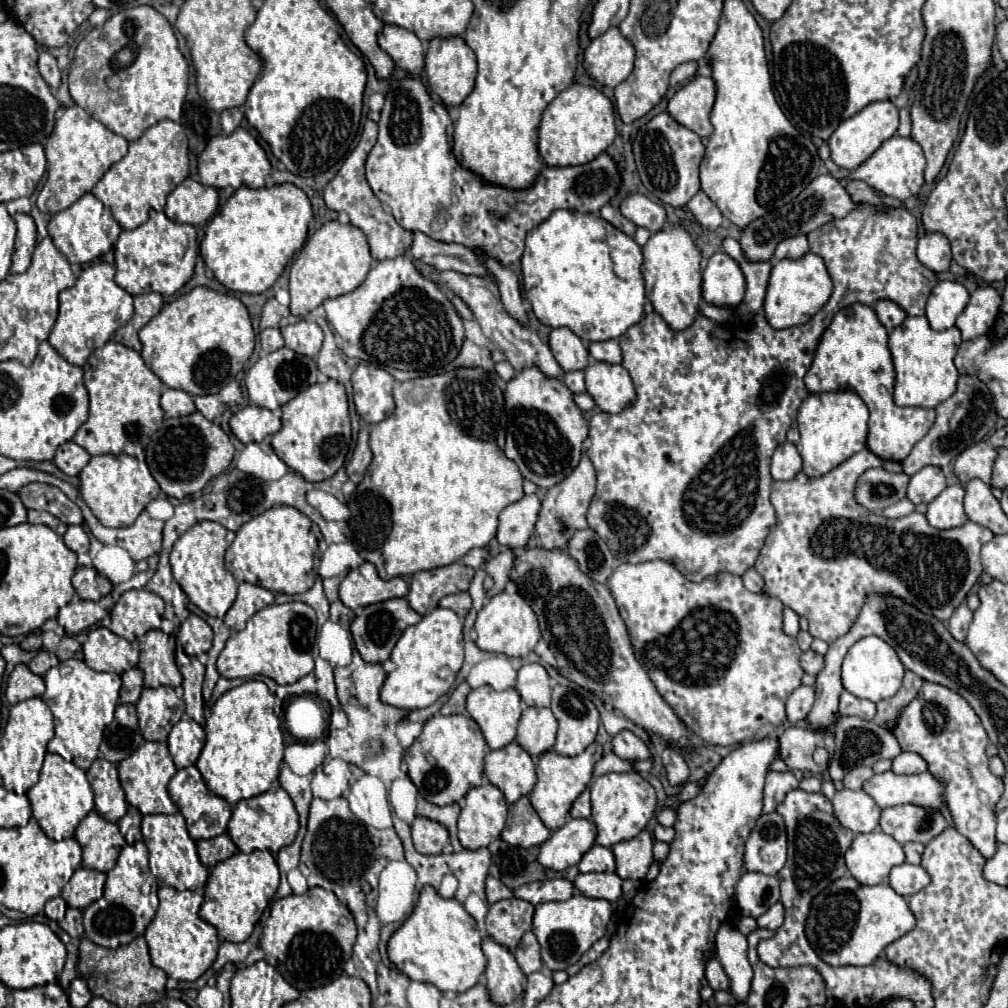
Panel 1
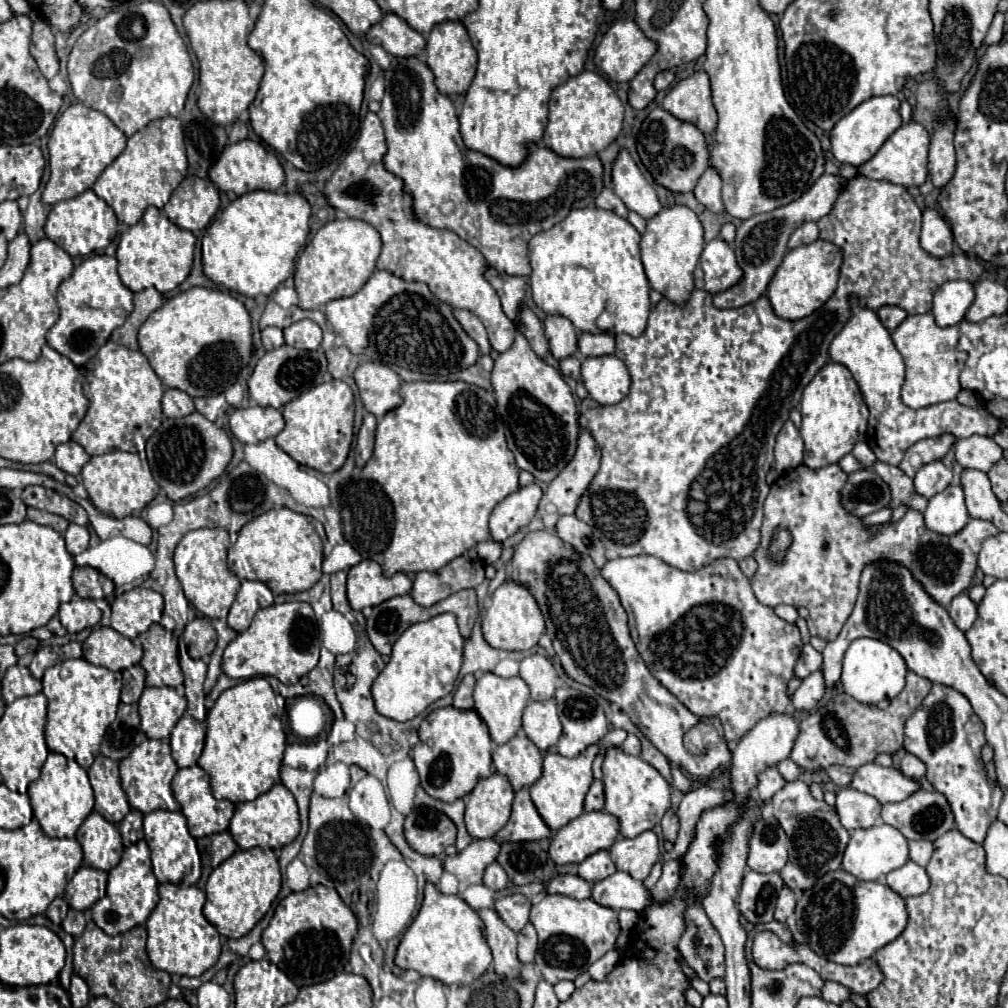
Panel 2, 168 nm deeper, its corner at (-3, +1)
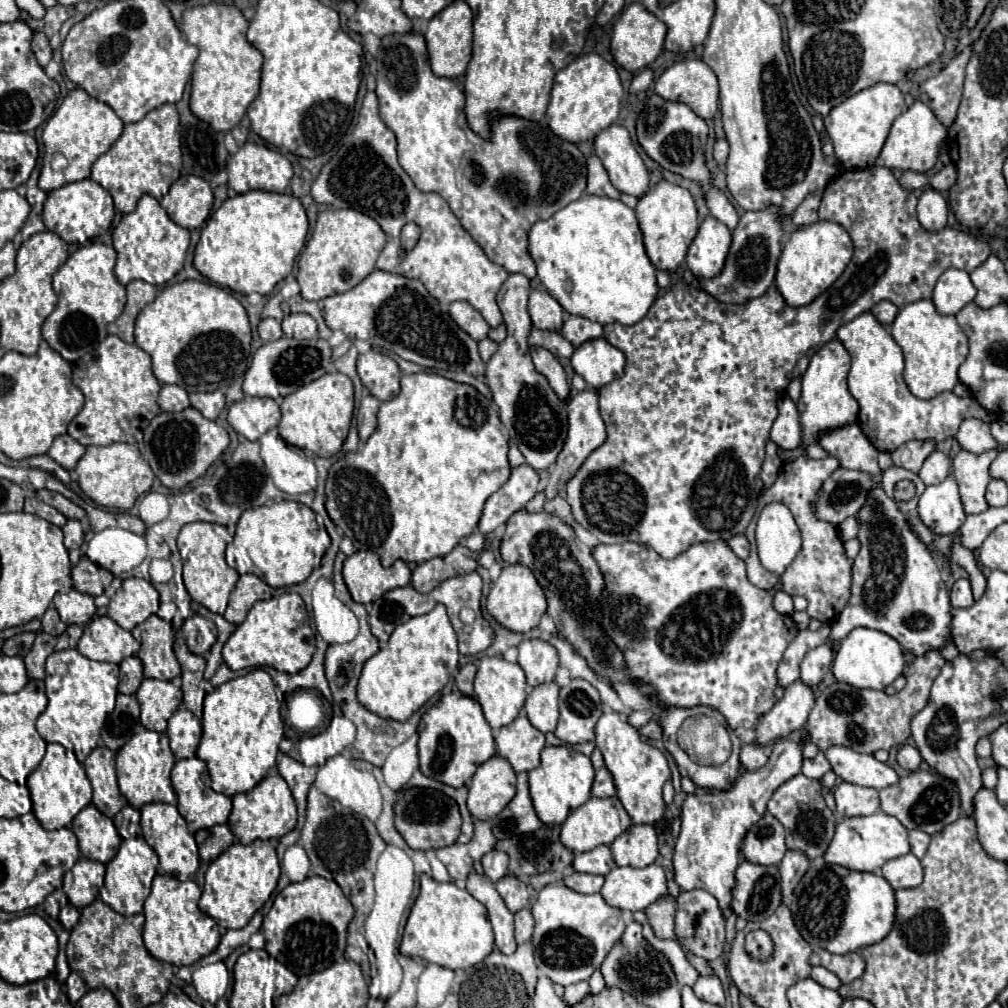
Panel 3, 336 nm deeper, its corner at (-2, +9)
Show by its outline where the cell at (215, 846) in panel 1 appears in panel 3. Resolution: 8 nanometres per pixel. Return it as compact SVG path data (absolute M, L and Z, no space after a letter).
M217 824L209 830L199 830L195 834L195 840L199 846L199 856L205 862L211 862L235 842L235 836L227 824Z

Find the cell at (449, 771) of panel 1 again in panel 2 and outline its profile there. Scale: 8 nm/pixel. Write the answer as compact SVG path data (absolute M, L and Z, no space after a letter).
M454 706L436 708L422 720L418 736L422 742L412 748L412 760L420 774L420 784L430 796L454 802L466 796L478 780L492 774L492 751L496 744L474 710L458 710Z

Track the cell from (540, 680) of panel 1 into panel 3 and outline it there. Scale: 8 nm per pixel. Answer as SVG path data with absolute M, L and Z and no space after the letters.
M523 640L519 646L519 666L525 670L529 686L553 682L559 668L557 650L543 640Z

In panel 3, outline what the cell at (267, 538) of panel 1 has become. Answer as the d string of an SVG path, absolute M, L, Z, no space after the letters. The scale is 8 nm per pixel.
M273 502L259 508L245 510L237 522L237 532L233 542L227 546L227 564L235 568L239 574L255 574L265 584L273 588L281 586L293 586L299 582L305 582L311 572L320 567L323 554L329 548L331 540L327 532L319 532L319 524L316 522L315 512L310 508L303 508L297 502Z

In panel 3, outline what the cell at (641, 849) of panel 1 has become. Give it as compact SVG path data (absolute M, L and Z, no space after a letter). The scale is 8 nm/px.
M633 824L611 844L611 852L617 866L645 868L659 856L657 832L651 824Z

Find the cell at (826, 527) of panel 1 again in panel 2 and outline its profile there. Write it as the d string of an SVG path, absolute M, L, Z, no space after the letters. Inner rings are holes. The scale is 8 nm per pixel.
M800 464L770 486L760 528L762 540L754 552L758 570L750 580L756 598L766 606L790 604L794 608L808 608L810 634L828 642L838 636L854 608L860 572L866 564L878 558L904 564L938 604L948 606L956 594L970 586L982 542L1000 534L992 522L970 520L962 532L942 536L928 530L922 512L916 510L908 510L898 524L862 528L860 518L842 512L838 496L844 482L846 472L838 464L818 470ZM776 528L790 528L792 532L792 546L782 562L772 562L768 556L768 546Z

